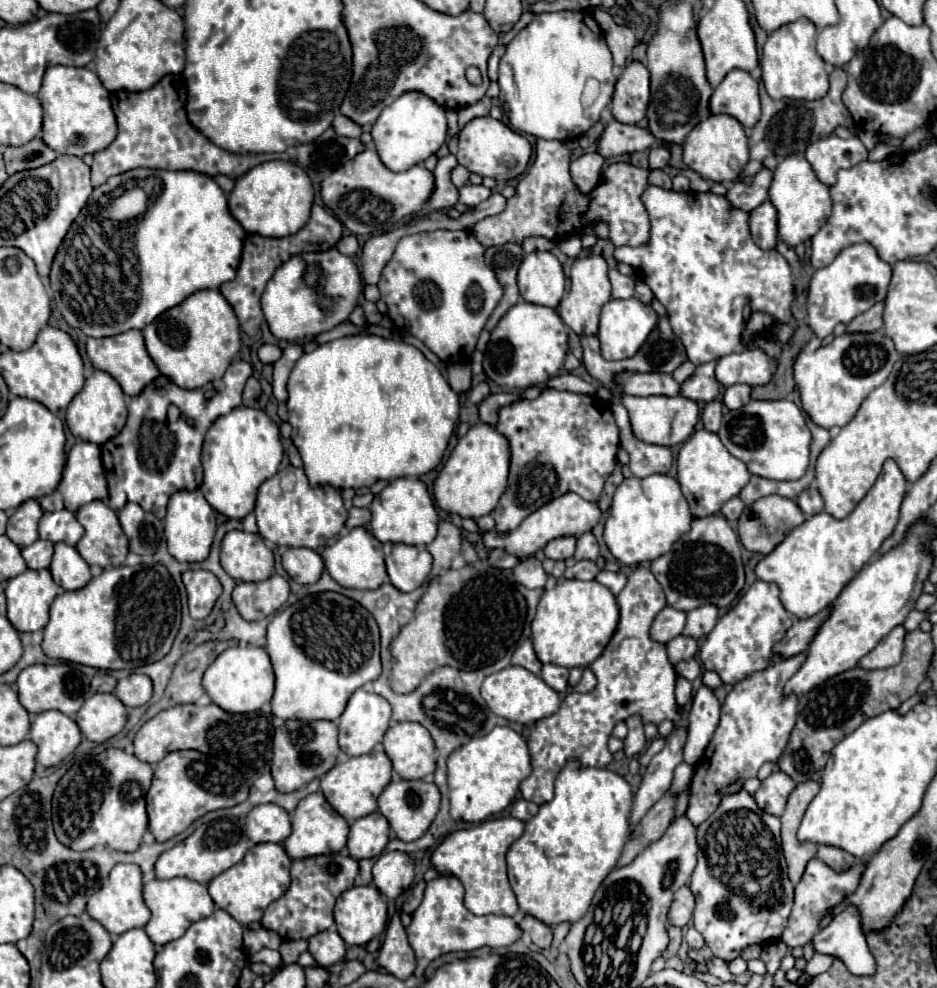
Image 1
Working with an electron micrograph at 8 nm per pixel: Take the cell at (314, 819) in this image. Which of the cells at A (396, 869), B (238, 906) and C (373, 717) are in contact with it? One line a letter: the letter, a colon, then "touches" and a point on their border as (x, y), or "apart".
A: apart
B: touches (286, 853)
C: apart

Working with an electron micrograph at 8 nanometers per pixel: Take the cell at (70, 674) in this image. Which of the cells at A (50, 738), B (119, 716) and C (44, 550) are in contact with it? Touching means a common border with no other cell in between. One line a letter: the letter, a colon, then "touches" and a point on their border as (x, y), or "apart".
A: touches (57, 711)
B: touches (83, 704)
C: apart

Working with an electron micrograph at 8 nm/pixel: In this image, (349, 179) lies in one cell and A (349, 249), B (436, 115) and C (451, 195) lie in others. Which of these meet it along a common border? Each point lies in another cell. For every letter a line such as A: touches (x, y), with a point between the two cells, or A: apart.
A: touches (352, 233)
B: touches (387, 166)
C: touches (432, 191)

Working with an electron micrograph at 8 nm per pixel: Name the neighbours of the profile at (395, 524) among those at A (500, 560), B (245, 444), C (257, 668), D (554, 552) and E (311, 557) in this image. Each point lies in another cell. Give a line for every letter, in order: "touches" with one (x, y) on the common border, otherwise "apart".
A: apart
B: apart
C: apart
D: apart
E: apart

